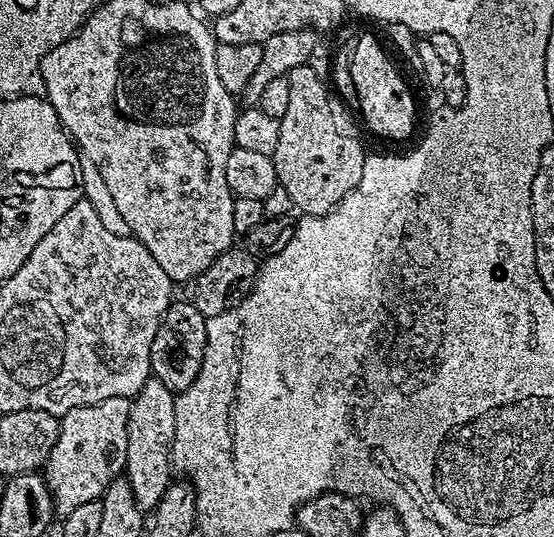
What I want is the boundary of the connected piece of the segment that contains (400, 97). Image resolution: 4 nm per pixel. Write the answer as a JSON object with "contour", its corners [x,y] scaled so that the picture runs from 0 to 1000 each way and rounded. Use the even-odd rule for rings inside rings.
{"contour":[[[655,61],[643,73],[634,99],[634,158],[664,244],[699,263],[727,263],[749,240],[749,181],[693,84],[670,61]]]}

